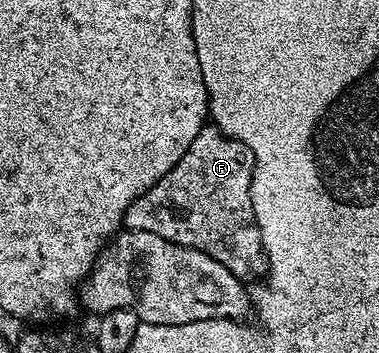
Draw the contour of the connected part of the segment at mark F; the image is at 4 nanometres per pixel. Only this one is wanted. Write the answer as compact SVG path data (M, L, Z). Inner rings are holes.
M205 127L197 135L197 139L193 139L189 151L181 155L181 159L172 169L127 208L123 225L127 229L149 231L153 235L161 235L161 239L169 239L169 243L201 251L217 259L217 263L229 267L229 271L233 271L237 278L262 278L267 271L267 257L263 254L261 231L253 215L252 162L253 155L243 153L243 149L239 149L239 145L233 145L231 138L225 136L220 129Z

